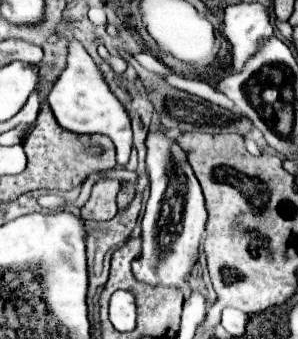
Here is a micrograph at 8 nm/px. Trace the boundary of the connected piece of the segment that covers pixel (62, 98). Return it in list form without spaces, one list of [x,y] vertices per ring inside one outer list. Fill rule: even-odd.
[[[70,41],[68,67],[54,83],[46,101],[52,109],[56,123],[60,123],[60,127],[64,127],[66,131],[72,131],[78,135],[84,135],[84,133],[86,135],[92,135],[92,133],[108,135],[114,141],[117,164],[126,165],[133,147],[133,133],[130,129],[128,113],[122,107],[122,103],[110,93],[108,85],[102,79],[100,69],[94,65],[92,57],[86,53],[86,49],[78,41]]]

